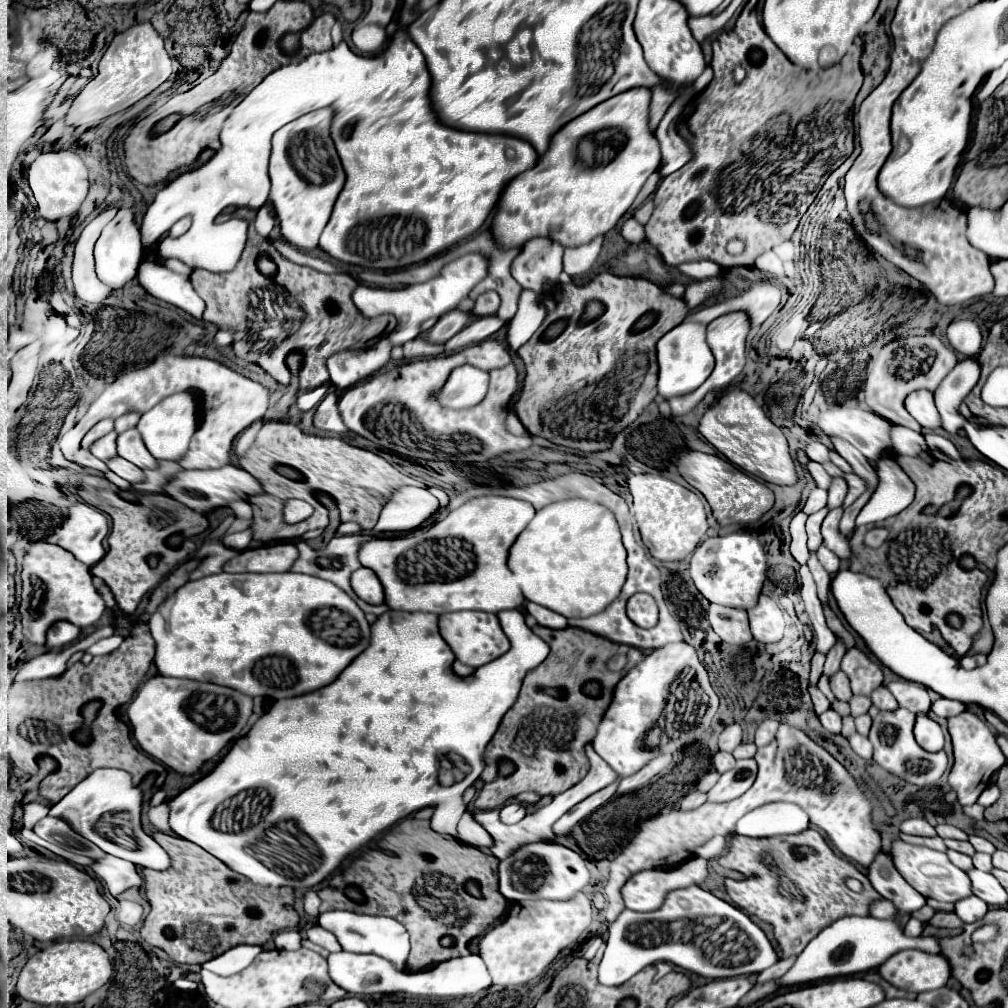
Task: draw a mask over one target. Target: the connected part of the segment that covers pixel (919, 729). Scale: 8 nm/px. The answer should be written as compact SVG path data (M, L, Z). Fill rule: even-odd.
M917 714L917 722L915 722L915 740L921 748L925 748L927 752L935 752L935 750L943 750L943 730L941 726L931 720L927 714Z

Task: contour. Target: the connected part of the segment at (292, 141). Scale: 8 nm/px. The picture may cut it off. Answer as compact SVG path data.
M331 108L313 110L301 118L285 124L273 136L273 150L269 160L269 178L275 214L279 218L283 238L301 248L315 250L323 228L327 226L335 200L345 184L345 172L329 136L329 124L333 118Z

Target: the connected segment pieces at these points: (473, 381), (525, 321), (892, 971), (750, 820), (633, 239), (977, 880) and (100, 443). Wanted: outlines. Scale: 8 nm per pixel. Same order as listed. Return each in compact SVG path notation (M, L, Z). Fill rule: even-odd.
M459 366L451 372L447 386L443 386L439 400L447 408L469 408L485 398L489 374L473 366Z
M531 290L521 292L519 310L507 324L507 342L509 342L511 350L519 350L541 326L541 322L545 318L545 308L539 300L541 300L541 296Z
M903 950L893 954L879 974L893 986L907 992L929 992L947 984L951 972L941 954L927 954L921 950Z
M775 802L745 814L737 822L735 832L751 838L769 838L779 834L799 834L807 828L809 818L799 806L787 802Z
M627 220L621 228L621 234L627 242L631 244L643 244L647 242L647 236L645 236L645 228L637 222L637 220Z
M971 868L967 874L971 878L975 896L985 900L989 906L999 906L999 908L1007 906L1007 892L1005 892L1005 888L999 884L999 880L993 874L981 872L977 868Z
M109 432L107 436L99 438L93 446L91 446L91 454L97 456L99 460L109 460L109 458L115 458L117 456L117 446L115 446L115 440L117 440L117 434L115 432Z

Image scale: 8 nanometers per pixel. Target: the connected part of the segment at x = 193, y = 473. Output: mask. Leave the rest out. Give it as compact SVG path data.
M225 466L219 470L181 470L165 488L163 492L167 496L171 496L173 500L181 502L183 506L193 508L197 514L209 514L217 508L227 506L231 500L237 498L247 498L249 494L259 492L259 484L255 482L255 478L251 478L251 474L247 474L241 468L235 466Z

